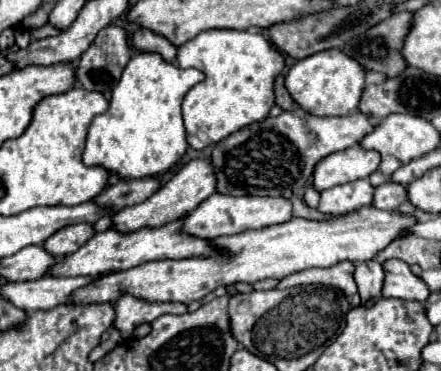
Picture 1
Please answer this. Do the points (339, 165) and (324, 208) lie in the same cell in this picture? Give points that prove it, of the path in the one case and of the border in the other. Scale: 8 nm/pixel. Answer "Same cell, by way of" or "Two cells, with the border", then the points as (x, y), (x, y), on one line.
Two cells, with the border (320, 193), (324, 192), (325, 190), (328, 190), (329, 188), (333, 188), (333, 186), (348, 184), (349, 182), (354, 182), (355, 180), (368, 179)

